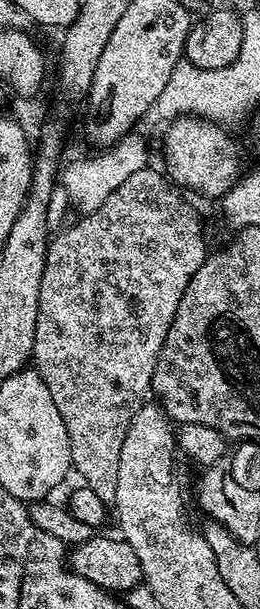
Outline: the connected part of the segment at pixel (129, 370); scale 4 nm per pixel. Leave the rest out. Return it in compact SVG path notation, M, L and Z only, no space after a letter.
M146 167L131 175L125 183L117 187L115 191L103 203L99 209L80 216L76 225L68 227L64 233L59 233L50 238L47 243L47 258L41 275L41 287L39 288L39 310L37 311L37 327L33 339L33 368L39 377L49 387L49 395L53 399L61 419L65 423L65 431L69 439L69 451L74 472L79 472L83 479L82 484L92 489L107 507L116 504L118 495L118 467L121 463L122 444L125 441L127 429L131 425L133 406L140 400L139 396L145 394L151 387L151 376L155 370L155 364L159 358L159 352L163 346L165 335L175 318L177 307L193 279L193 275L201 268L203 262L209 256L209 249L203 246L203 233L199 230L199 221L191 214L189 206L183 202L183 197L178 188L166 176L163 177L152 167Z

